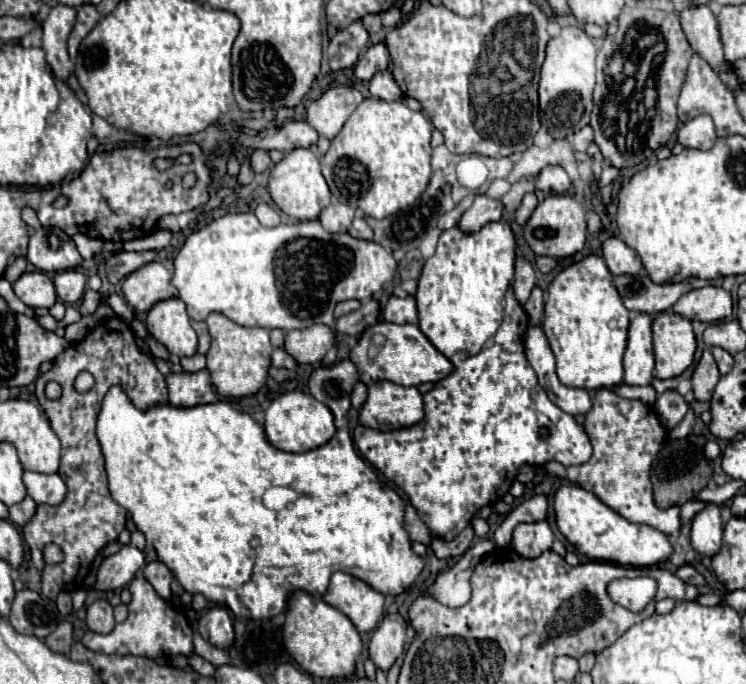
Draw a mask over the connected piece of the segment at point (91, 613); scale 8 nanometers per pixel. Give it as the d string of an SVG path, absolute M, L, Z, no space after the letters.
M95 600L89 608L87 608L87 626L93 632L99 634L109 634L115 626L113 620L113 608L107 600Z

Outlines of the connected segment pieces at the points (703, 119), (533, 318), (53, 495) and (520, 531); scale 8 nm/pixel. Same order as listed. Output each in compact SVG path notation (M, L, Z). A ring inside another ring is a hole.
M697 116L689 122L685 122L677 132L677 142L685 148L697 148L697 150L709 150L713 148L717 140L715 124L709 116Z
M535 286L533 288L533 292L531 292L531 298L529 298L529 302L523 306L525 308L525 312L529 314L529 324L533 326L533 324L541 324L541 318L543 318L543 292L541 292L541 288L539 286Z
M25 472L23 482L27 486L27 494L37 504L49 504L57 506L61 500L65 500L65 482L59 474L39 474L39 472Z
M533 522L533 524L519 524L513 530L511 548L525 558L541 556L541 552L551 550L553 544L553 532L547 522Z

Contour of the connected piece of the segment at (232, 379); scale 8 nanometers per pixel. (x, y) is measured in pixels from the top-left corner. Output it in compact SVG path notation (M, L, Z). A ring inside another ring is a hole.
M211 314L205 322L211 332L211 348L207 352L207 370L211 372L211 380L217 392L227 398L257 394L259 388L267 382L269 368L271 368L273 346L269 340L269 330L239 326L223 314Z

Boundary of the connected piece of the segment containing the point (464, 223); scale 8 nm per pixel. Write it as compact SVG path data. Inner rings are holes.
M477 194L473 206L463 212L463 218L459 220L459 228L465 232L477 232L487 222L501 220L503 212L505 212L505 206L501 200L489 198L487 194Z

